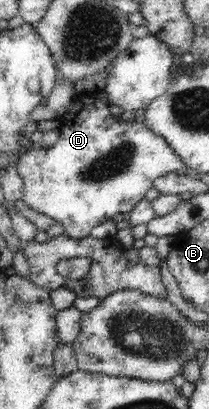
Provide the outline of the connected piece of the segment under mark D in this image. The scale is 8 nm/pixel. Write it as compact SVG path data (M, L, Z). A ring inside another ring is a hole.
M104 94L83 95L81 102L71 102L56 119L56 144L52 148L26 148L18 159L18 174L24 181L23 202L34 211L60 222L65 227L64 234L74 240L90 236L93 228L113 219L117 214L130 212L137 203L145 199L147 191L154 186L159 176L190 172L167 145L167 141L151 132L144 122L135 119L131 119L131 122L117 122L117 118L107 110L109 103Z

